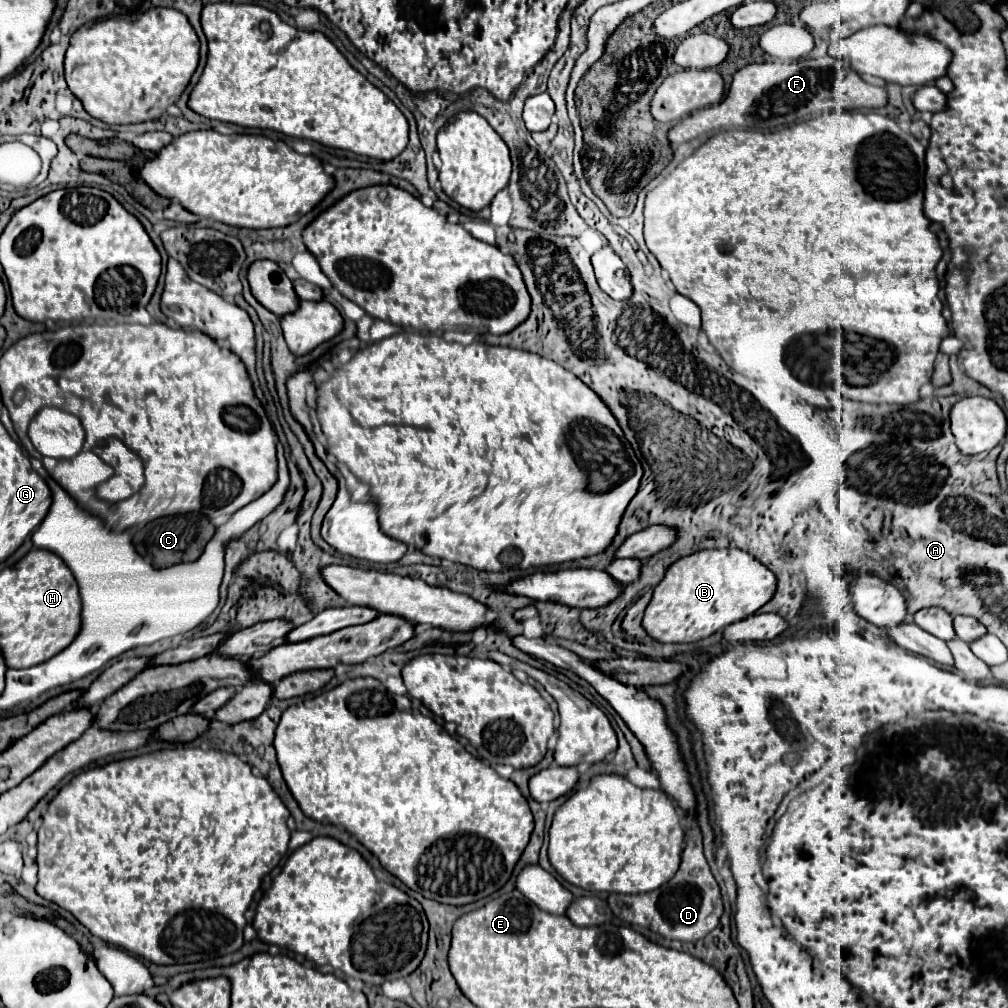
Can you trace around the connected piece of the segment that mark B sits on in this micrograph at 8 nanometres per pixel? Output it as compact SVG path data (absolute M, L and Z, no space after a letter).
M720 548L704 550L676 560L644 612L642 628L662 644L688 644L704 640L728 624L740 622L758 612L776 592L776 576L748 552Z

